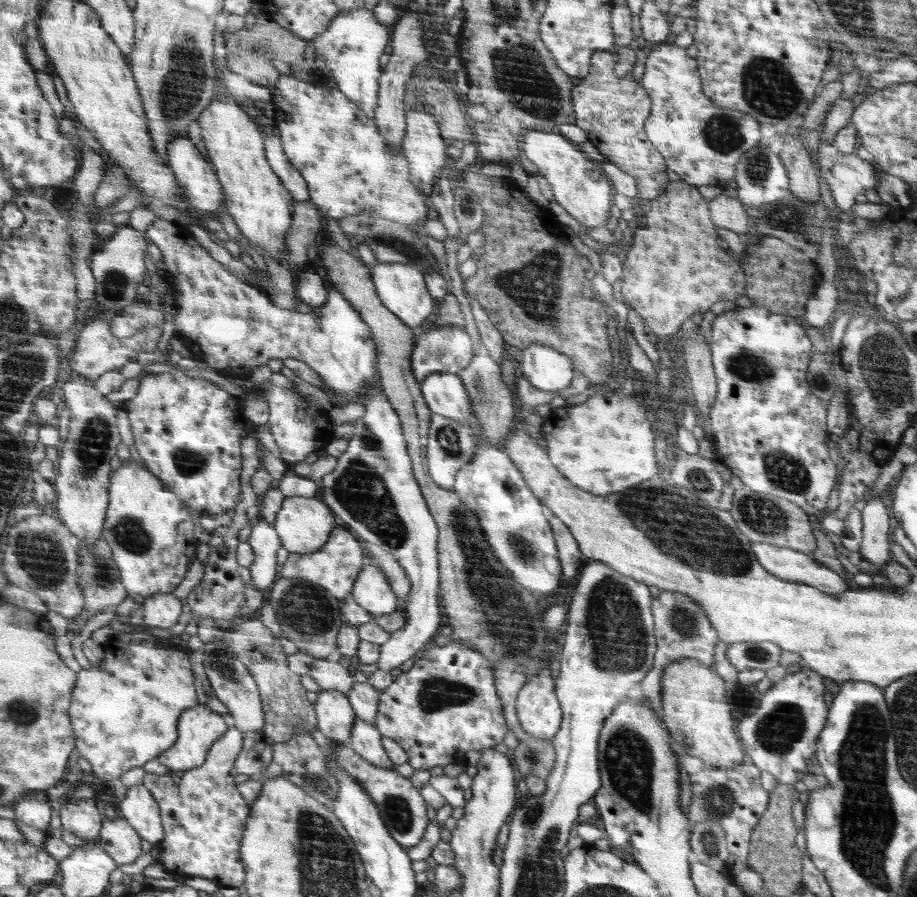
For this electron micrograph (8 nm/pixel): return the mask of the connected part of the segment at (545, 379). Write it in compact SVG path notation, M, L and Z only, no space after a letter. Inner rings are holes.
M540 343L526 347L522 352L522 370L519 375L546 392L564 390L574 380L575 365L572 357L559 349Z

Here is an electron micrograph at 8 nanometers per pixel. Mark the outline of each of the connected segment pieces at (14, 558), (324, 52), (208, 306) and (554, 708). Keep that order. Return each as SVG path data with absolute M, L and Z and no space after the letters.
M46 514L31 516L16 523L11 529L4 569L14 584L36 592L50 610L73 622L86 607L85 592L80 582L80 544L76 534L59 517Z
M356 8L355 11L345 12L332 20L331 27L311 39L309 45L314 47L316 55L322 56L326 63L326 72L334 79L336 88L355 102L367 114L374 117L378 106L378 78L383 74L380 70L380 56L390 40L390 27L382 26L372 9Z
M158 219L152 222L146 237L160 248L168 266L165 274L178 290L177 315L174 318L176 334L184 334L197 354L197 360L207 362L218 371L245 372L249 377L253 368L266 364L271 358L295 358L305 362L324 381L327 386L327 392L324 393L330 398L332 407L342 407L350 401L358 401L360 392L372 386L370 382L376 374L378 362L377 345L372 339L369 325L354 305L336 289L336 285L327 283L326 302L310 313L280 308L270 298L260 294L256 287L232 273L223 262L216 260L197 240L190 227Z
M548 666L539 670L539 673L527 679L523 688L519 691L515 707L519 715L521 727L534 738L554 739L562 726L563 709L559 700L556 700L555 680L552 678L551 669Z

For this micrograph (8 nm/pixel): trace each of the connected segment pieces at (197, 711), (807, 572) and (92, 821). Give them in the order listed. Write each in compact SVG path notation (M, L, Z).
M198 705L187 710L179 724L180 736L177 744L171 751L161 755L159 762L174 771L183 770L185 773L206 764L208 757L211 755L211 749L231 730L231 725L232 722L229 717L214 712L205 705Z
M752 542L752 550L759 563L780 580L812 585L830 596L842 596L848 591L848 584L844 584L836 572L828 570L807 553L760 542Z
M96 796L59 805L59 815L66 830L88 842L100 840L104 820L102 820L102 812L98 808Z

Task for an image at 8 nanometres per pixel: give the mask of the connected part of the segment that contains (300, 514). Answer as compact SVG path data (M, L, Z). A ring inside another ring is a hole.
M292 496L292 498L284 498L282 508L278 510L273 522L273 528L284 550L290 553L312 554L320 550L329 540L330 533L341 526L340 517L336 516L334 510L324 500Z

